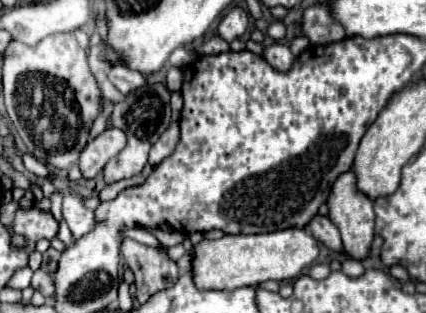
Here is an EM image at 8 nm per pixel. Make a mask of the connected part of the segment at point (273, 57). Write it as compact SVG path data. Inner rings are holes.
M271 43L269 47L265 47L263 59L265 59L273 69L277 69L277 71L289 71L291 65L293 65L293 61L295 61L293 53L291 53L289 47L283 45L283 43Z

